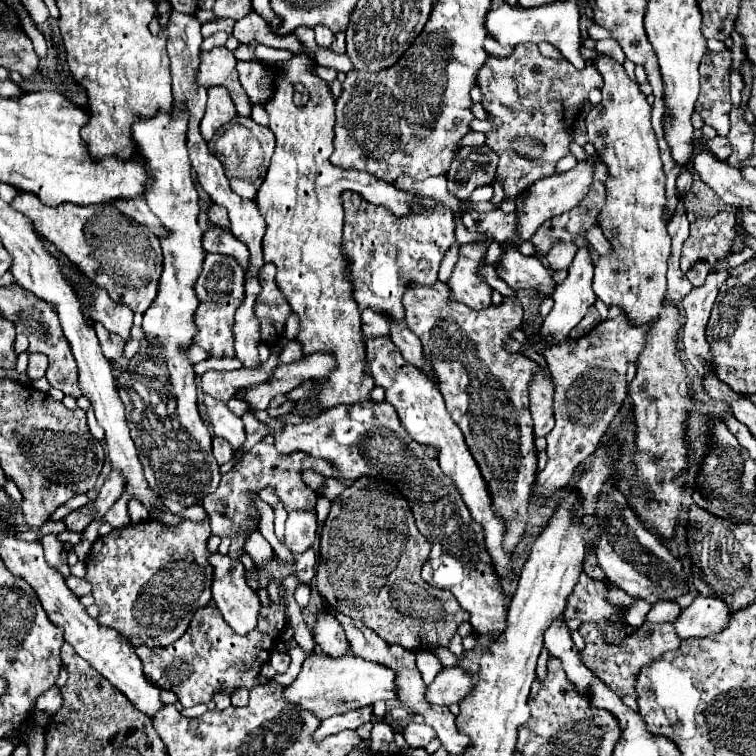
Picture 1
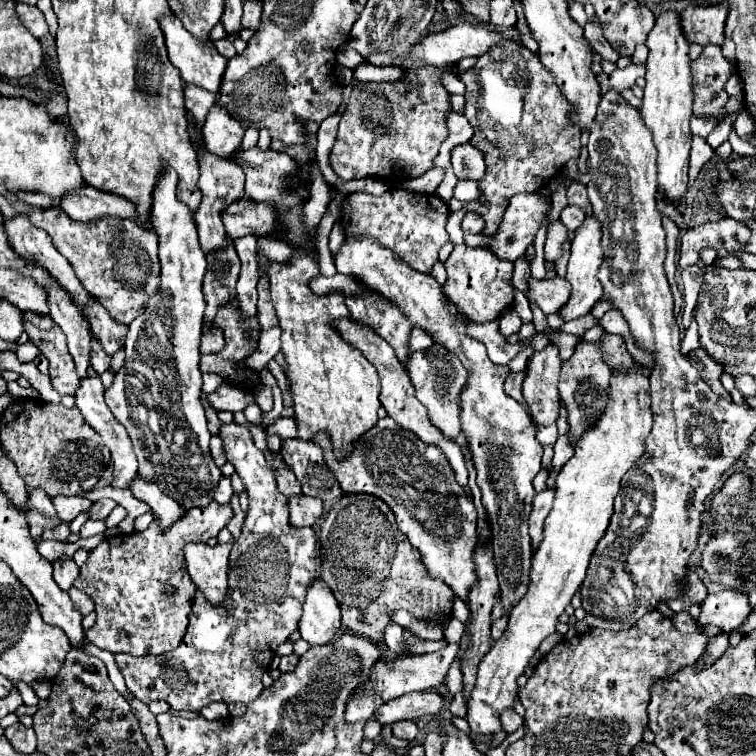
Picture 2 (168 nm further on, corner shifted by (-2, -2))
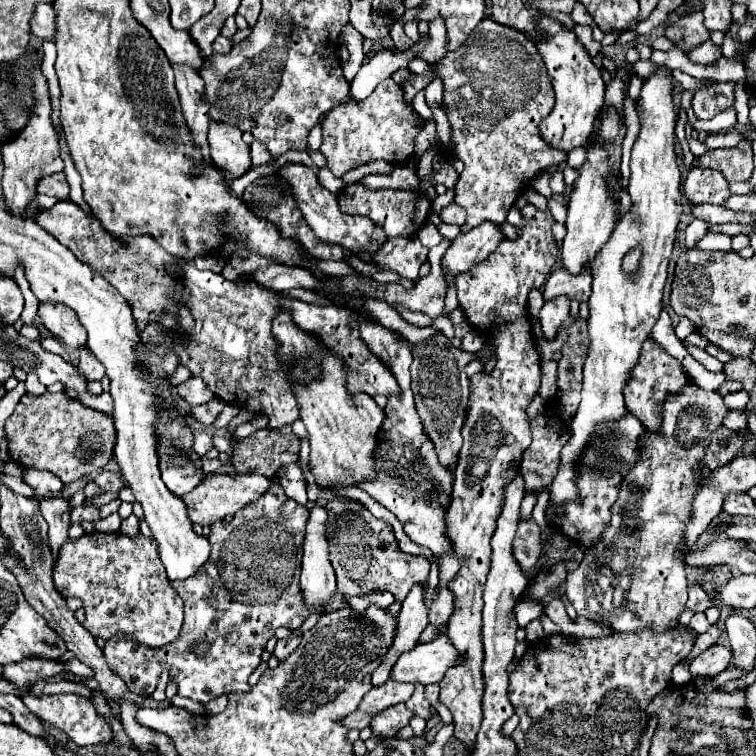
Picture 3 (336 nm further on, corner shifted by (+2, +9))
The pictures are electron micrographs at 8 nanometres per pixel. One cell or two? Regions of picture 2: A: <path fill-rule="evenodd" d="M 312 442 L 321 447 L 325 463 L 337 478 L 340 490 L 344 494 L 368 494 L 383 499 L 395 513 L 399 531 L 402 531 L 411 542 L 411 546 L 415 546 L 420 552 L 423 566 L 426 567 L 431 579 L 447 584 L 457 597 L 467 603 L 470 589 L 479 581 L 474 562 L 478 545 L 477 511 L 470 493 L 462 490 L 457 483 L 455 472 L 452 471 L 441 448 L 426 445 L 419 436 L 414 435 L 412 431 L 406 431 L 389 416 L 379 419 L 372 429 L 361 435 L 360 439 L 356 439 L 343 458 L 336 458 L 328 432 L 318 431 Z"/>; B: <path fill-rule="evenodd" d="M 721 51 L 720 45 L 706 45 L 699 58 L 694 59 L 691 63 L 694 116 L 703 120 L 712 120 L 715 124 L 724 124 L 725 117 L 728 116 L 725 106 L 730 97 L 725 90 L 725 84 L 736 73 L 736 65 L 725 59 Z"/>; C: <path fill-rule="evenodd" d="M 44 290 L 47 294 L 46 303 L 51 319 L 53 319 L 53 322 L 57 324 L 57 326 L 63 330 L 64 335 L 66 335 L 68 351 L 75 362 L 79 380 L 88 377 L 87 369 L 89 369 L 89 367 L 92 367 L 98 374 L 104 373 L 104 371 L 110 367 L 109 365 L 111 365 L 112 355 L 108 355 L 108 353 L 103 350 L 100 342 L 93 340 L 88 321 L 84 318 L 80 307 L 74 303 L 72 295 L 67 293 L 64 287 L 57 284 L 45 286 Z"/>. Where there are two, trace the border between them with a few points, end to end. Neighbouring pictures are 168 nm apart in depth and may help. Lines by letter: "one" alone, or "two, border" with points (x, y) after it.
A: one
B: one
C: two, border (94, 340), (90, 343), (91, 366)

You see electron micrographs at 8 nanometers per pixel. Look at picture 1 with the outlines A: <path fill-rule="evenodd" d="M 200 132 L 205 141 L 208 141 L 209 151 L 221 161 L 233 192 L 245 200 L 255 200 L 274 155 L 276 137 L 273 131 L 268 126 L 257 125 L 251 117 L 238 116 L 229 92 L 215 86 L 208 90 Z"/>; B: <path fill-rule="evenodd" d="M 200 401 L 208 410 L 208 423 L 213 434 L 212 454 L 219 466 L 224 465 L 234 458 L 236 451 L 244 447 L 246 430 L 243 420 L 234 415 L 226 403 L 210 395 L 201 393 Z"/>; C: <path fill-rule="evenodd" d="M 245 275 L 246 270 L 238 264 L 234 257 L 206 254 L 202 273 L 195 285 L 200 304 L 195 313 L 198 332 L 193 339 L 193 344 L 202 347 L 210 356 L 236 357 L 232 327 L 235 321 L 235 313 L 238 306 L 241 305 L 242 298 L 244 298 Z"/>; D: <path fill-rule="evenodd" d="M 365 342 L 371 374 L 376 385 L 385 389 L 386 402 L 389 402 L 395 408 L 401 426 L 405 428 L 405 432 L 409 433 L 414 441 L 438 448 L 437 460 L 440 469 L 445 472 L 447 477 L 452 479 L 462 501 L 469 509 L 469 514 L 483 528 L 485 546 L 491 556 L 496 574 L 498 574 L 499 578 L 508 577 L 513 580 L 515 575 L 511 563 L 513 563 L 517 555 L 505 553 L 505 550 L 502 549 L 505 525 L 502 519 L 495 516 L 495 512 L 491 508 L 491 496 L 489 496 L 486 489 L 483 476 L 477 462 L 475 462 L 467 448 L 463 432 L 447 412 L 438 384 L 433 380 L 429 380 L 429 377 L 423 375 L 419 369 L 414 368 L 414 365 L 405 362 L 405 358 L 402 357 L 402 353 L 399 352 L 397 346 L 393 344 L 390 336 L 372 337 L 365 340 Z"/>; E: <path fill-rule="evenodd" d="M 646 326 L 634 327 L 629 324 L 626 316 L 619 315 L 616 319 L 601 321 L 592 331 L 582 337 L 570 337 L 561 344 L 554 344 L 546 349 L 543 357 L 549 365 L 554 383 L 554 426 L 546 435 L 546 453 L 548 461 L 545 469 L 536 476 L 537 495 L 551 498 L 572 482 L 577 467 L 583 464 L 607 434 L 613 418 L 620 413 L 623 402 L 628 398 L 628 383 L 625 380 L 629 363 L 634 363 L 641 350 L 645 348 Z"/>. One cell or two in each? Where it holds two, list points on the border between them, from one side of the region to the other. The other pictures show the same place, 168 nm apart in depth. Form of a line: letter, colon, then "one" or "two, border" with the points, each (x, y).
A: two, border (238, 116), (223, 124), (208, 142)
B: two, border (213, 435), (222, 437), (228, 443), (233, 453)
C: one
D: one
E: one

